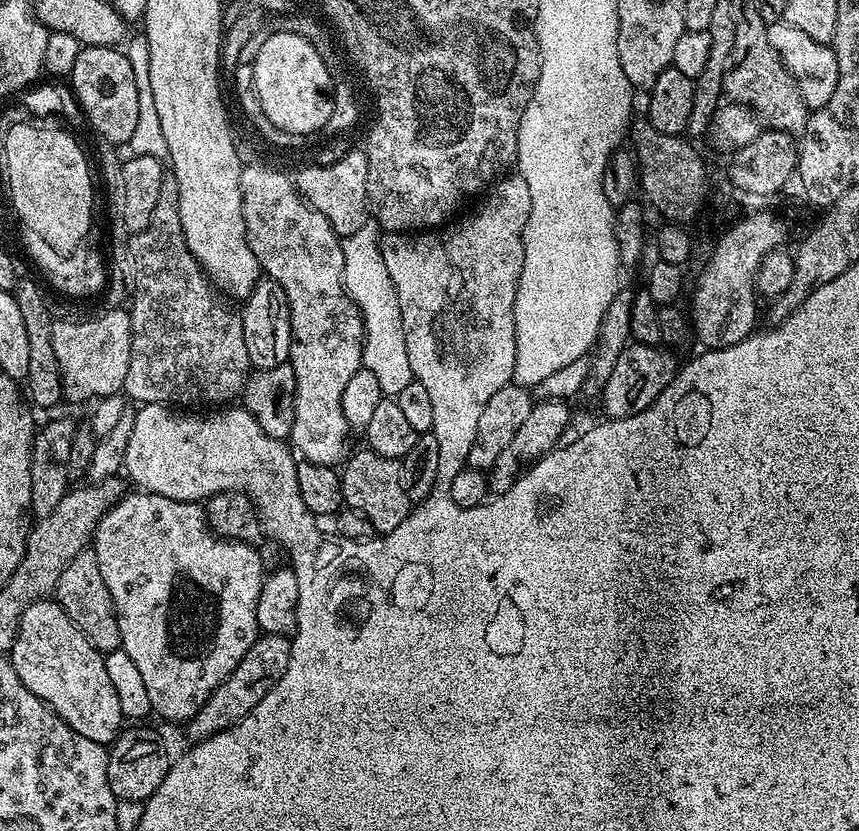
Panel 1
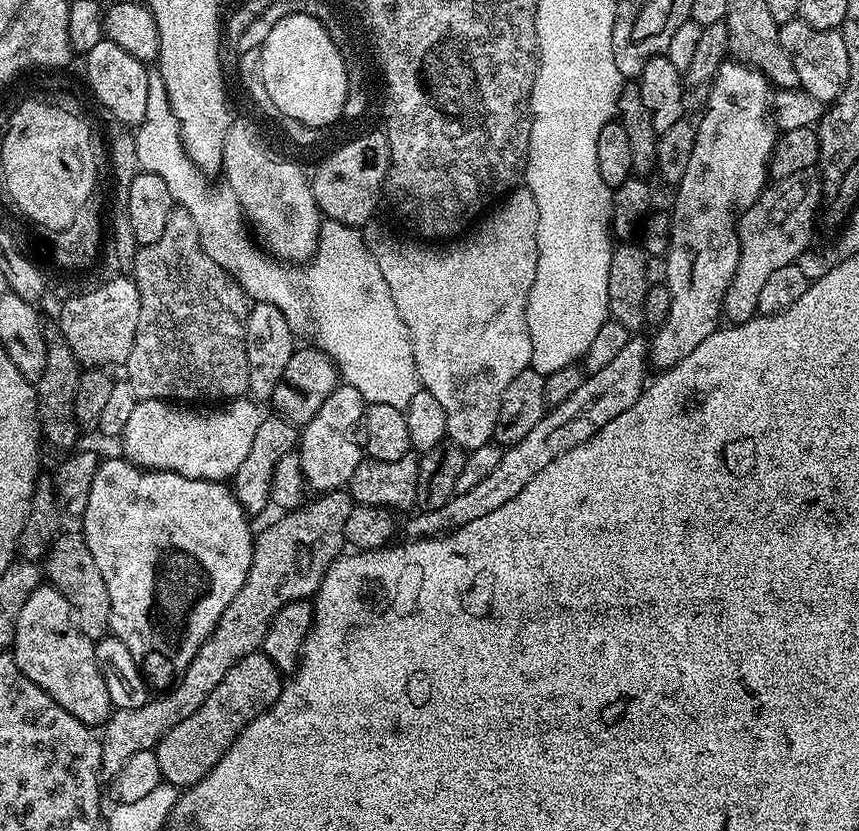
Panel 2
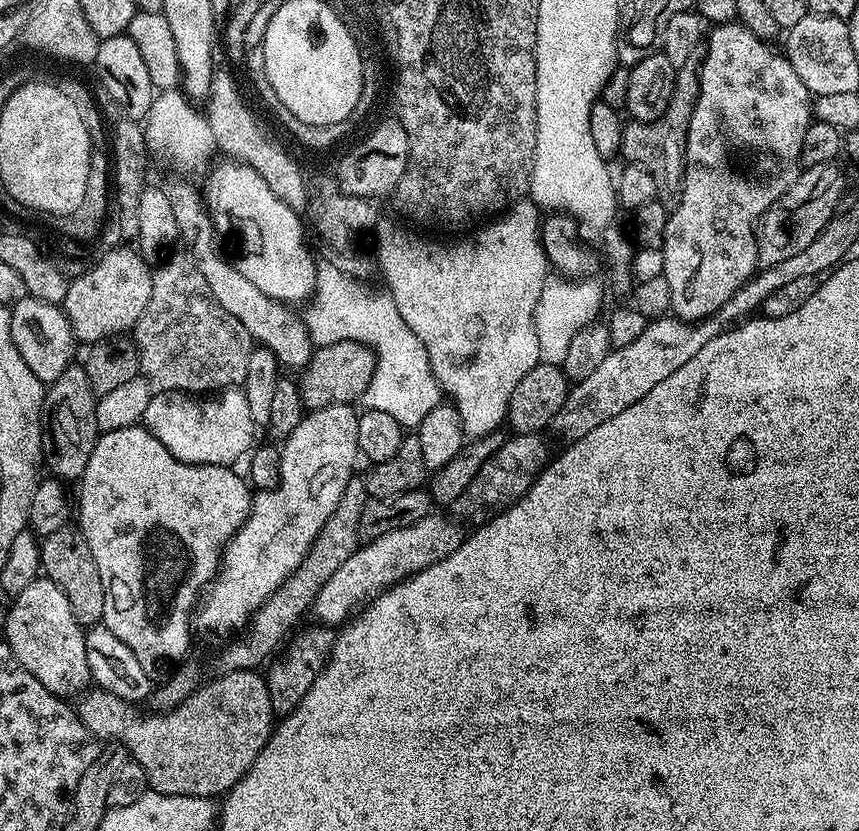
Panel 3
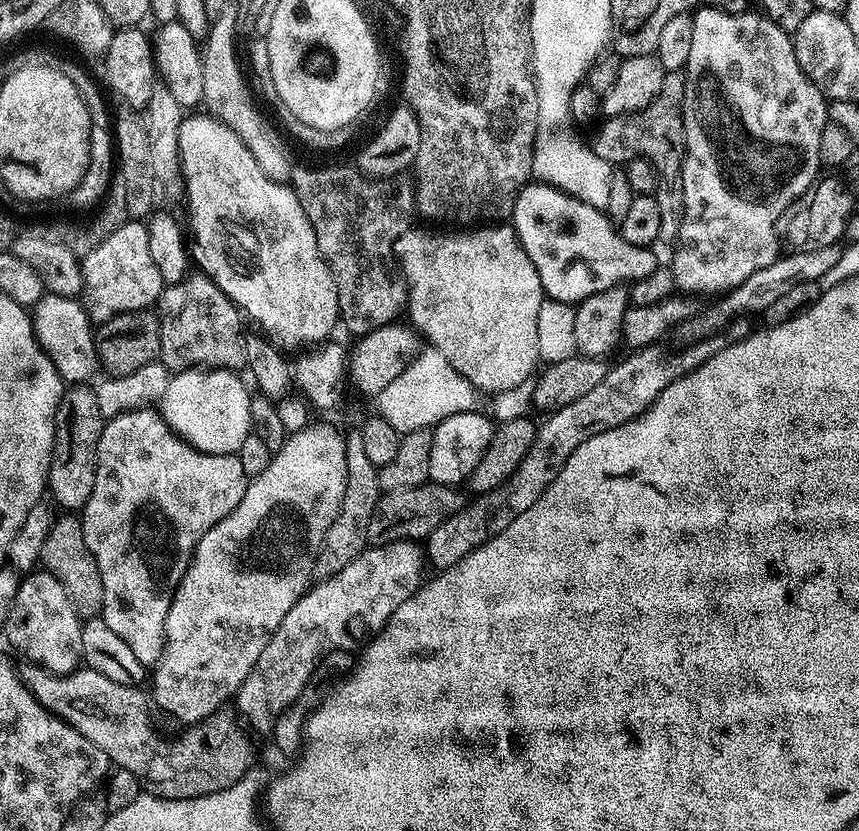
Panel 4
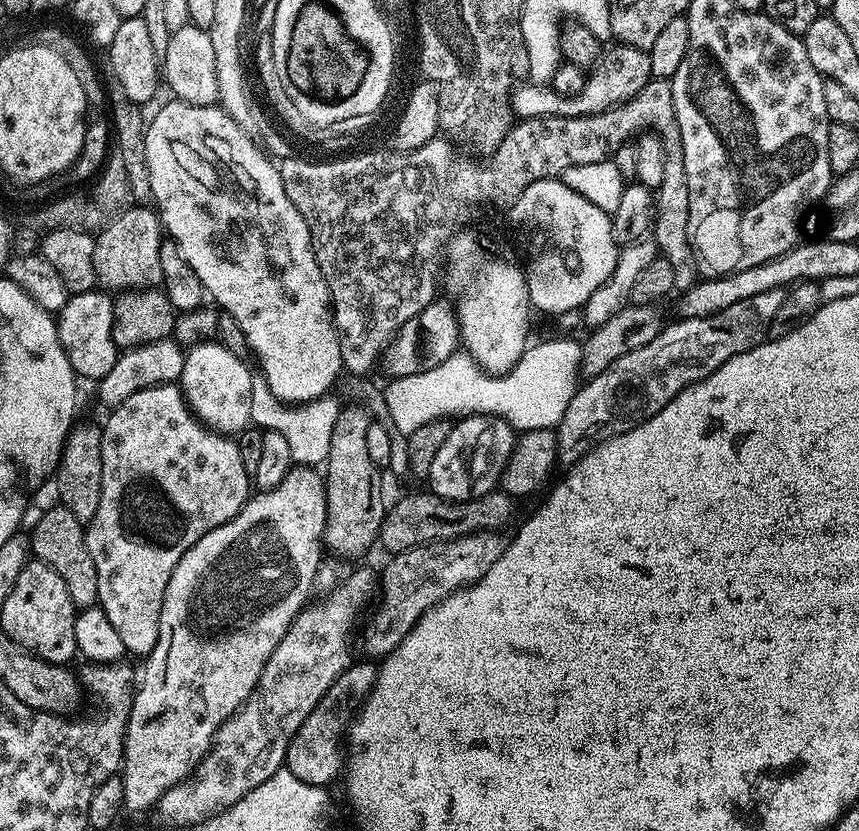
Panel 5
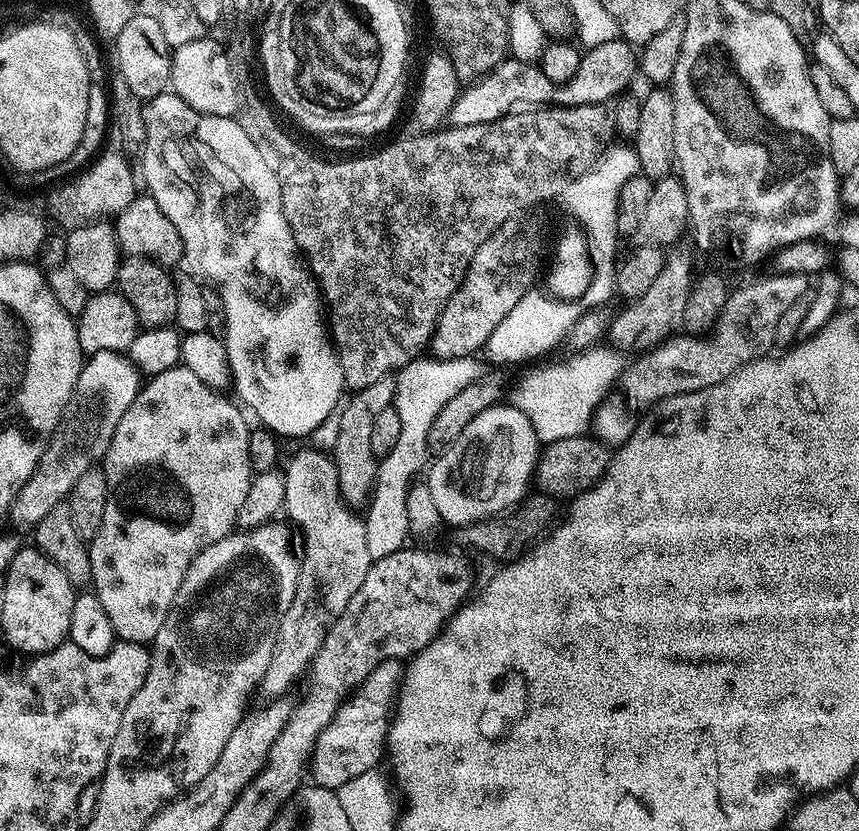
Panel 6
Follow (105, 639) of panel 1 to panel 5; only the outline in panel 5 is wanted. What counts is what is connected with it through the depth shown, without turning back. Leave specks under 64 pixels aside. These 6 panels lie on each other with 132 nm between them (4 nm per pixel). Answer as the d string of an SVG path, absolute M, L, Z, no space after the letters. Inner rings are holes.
M55 507L46 509L37 518L30 539L31 555L50 566L50 570L62 578L66 594L70 594L77 609L93 607L98 601L98 570L94 570L94 558L90 558L90 550L86 546L85 525L80 524L68 508Z

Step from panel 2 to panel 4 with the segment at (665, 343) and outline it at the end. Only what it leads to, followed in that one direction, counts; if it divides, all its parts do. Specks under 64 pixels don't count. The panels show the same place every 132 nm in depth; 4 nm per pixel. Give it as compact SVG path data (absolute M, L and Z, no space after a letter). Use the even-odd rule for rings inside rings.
M700 6L691 13L694 22L694 35L690 38L690 58L684 67L684 165L680 171L680 184L684 187L684 221L680 227L680 237L676 240L670 267L674 274L677 289L684 294L701 294L700 292L716 292L727 294L733 288L746 282L754 270L762 270L776 261L781 255L781 237L778 225L785 219L786 213L810 185L815 184L822 172L818 142L820 132L829 121L829 101L810 82L808 75L798 66L798 58L794 54L792 36L784 32L766 15L759 11L749 10L738 14L726 14L717 8Z

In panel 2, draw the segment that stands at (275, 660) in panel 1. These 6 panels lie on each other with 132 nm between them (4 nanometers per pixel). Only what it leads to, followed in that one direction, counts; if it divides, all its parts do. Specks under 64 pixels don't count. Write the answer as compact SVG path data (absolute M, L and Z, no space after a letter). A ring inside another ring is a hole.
M263 650L246 654L238 666L214 686L210 698L190 714L174 730L170 730L156 744L154 749L158 758L158 770L163 783L177 790L190 788L203 778L230 750L233 742L242 734L244 727L254 718L258 718L280 697L282 674L270 662Z

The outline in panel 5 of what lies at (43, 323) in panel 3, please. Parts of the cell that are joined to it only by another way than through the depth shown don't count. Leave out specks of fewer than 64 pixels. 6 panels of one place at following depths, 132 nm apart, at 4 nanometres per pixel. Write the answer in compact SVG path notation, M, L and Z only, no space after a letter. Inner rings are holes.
M104 290L78 292L69 295L66 306L55 317L58 338L62 342L62 350L66 350L66 358L70 358L70 366L77 377L84 376L92 382L98 382L114 367L118 349L112 337L114 310L113 297Z

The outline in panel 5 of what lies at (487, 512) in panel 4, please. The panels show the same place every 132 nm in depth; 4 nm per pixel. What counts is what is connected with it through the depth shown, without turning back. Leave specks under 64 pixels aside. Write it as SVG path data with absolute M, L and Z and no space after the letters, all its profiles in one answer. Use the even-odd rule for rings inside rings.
M783 288L766 290L762 294L754 294L754 298L742 298L742 302L734 302L734 306L729 306L727 310L722 310L713 316L706 318L690 316L680 318L677 324L665 323L654 338L654 342L646 346L638 346L638 350L630 350L630 354L622 354L622 358L614 362L614 366L610 366L602 374L585 379L576 389L576 394L558 426L563 459L575 462L584 453L592 451L600 444L605 444L615 436L634 430L642 422L658 414L658 410L662 410L662 406L670 403L679 392L714 374L720 366L730 362L730 358L764 343L768 339L768 331L775 315L782 307L785 295ZM481 533L476 537L448 540L445 544L423 544L420 548L395 553L380 580L380 601L360 636L360 648L368 655L365 657L389 656L427 612L451 599L461 589L478 583L504 553L506 544L500 539L496 534Z

